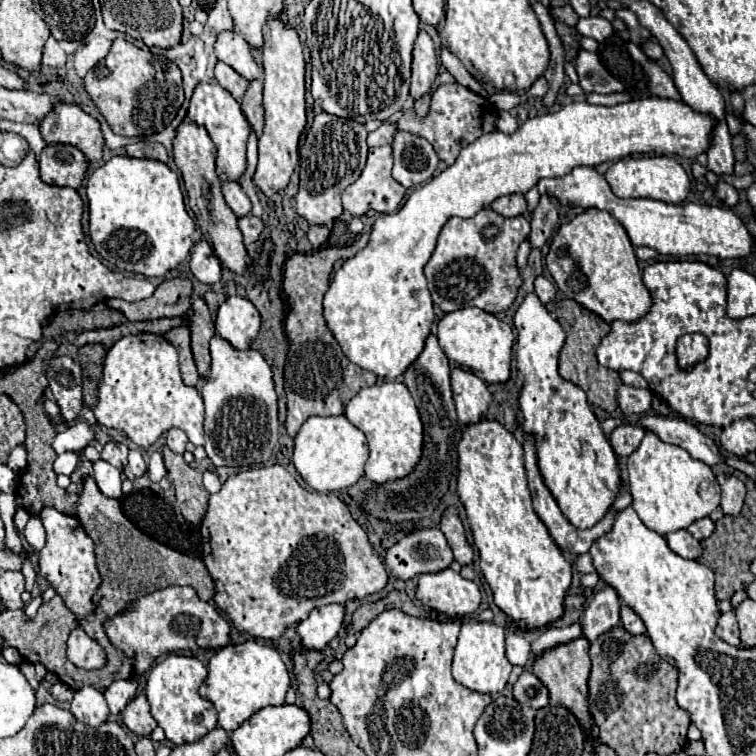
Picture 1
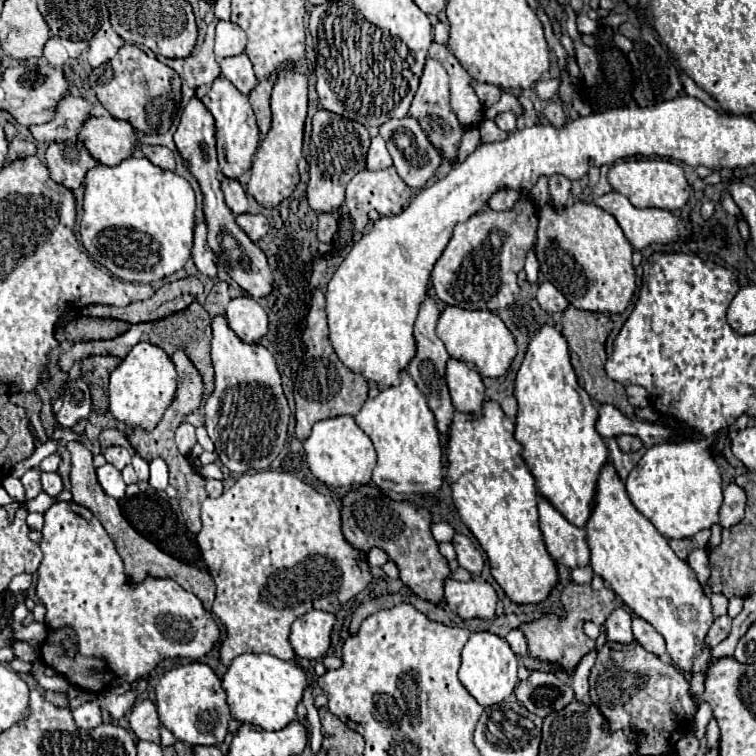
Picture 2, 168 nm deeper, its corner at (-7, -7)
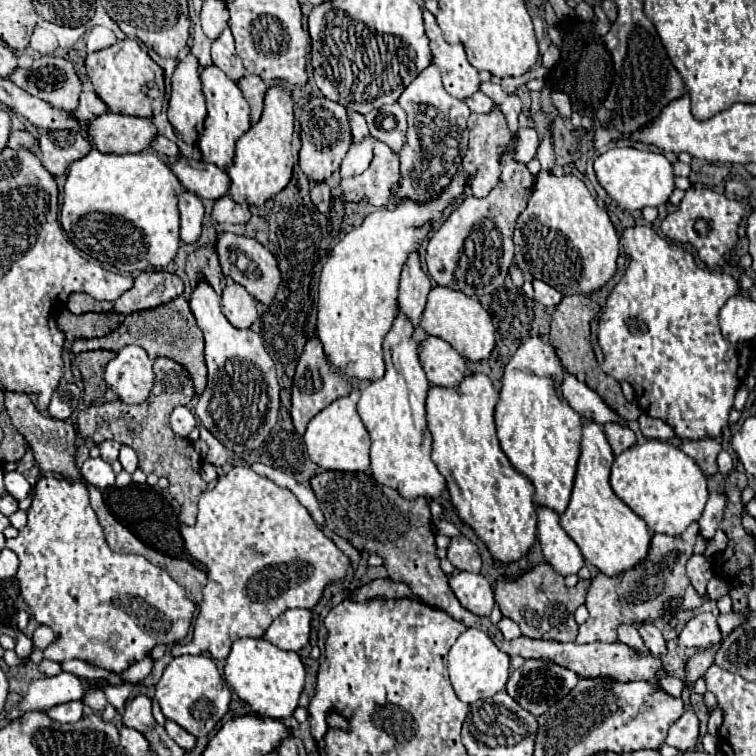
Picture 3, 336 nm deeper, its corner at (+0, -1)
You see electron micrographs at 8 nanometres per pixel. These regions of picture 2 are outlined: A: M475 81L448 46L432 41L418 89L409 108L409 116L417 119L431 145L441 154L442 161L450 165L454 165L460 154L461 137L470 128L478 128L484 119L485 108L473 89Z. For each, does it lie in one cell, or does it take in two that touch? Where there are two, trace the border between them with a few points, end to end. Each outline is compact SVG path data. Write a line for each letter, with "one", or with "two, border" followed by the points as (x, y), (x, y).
A: two, border (428, 58), (434, 58), (446, 71), (449, 77), (449, 105), (456, 117), (470, 127)

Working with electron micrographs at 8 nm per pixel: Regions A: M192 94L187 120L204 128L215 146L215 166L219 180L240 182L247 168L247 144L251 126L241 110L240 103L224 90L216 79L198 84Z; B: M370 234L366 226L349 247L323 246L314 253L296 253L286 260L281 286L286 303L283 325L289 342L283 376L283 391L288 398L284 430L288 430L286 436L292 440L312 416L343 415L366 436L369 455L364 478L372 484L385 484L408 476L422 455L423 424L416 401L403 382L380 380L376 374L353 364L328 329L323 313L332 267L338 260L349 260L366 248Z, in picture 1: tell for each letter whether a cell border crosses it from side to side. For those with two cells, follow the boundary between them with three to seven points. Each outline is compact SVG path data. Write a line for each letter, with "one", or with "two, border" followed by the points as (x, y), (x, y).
A: one
B: two, border (380, 381), (362, 387), (346, 403), (343, 414)

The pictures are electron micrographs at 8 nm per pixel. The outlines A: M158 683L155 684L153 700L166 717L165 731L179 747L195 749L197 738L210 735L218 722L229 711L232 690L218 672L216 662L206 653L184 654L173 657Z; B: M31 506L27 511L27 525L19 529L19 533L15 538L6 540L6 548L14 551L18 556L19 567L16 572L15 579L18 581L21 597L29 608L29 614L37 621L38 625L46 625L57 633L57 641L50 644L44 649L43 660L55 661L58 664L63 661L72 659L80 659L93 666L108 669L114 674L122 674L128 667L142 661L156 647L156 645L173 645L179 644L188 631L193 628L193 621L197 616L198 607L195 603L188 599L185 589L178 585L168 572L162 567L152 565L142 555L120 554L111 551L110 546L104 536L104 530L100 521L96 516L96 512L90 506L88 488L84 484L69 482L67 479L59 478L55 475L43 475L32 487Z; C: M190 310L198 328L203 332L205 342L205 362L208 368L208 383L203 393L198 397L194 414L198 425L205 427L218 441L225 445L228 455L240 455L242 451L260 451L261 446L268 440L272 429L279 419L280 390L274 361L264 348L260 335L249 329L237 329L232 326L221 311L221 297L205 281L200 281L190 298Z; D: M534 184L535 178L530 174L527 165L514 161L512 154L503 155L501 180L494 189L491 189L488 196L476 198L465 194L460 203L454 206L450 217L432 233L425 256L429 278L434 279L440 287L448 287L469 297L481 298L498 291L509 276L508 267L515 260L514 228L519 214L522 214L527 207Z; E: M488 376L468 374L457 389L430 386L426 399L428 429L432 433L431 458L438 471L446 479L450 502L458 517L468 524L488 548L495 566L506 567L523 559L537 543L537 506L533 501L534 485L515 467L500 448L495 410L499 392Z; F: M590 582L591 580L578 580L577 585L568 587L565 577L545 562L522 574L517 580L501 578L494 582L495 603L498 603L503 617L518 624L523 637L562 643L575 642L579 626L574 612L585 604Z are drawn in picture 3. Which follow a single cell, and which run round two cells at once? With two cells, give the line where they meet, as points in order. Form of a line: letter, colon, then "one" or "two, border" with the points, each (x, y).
A: two, border (167, 720), (173, 720), (197, 737)
B: one
C: one
D: one
E: one
F: one

